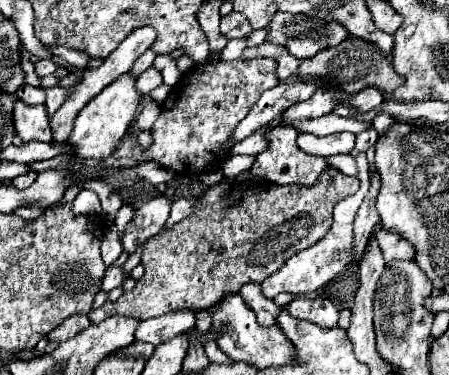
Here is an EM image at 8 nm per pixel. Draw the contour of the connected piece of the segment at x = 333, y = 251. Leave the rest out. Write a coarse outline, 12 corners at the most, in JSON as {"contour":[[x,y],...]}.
{"contour":[[370,176],[336,204],[334,224],[312,248],[288,258],[262,294],[304,296],[348,266],[352,222]]}

